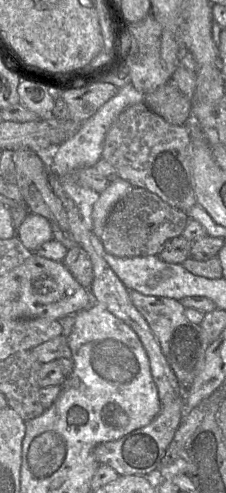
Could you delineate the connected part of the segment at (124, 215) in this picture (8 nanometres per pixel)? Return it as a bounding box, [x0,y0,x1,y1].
[101,187,190,258]

